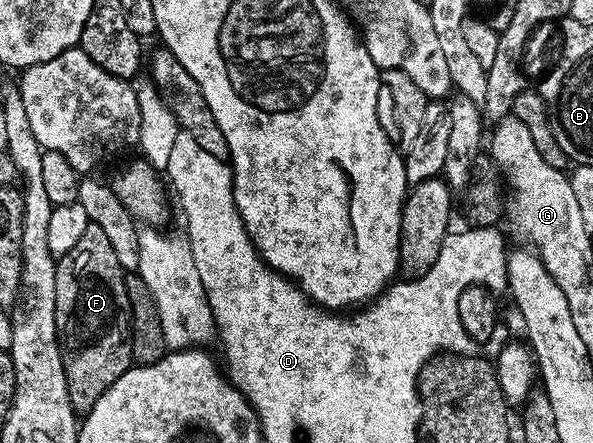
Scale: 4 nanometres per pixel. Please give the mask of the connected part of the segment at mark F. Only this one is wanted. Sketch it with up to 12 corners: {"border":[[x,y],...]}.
{"border":[[95,222],[57,259],[68,400],[134,362],[123,270]]}

